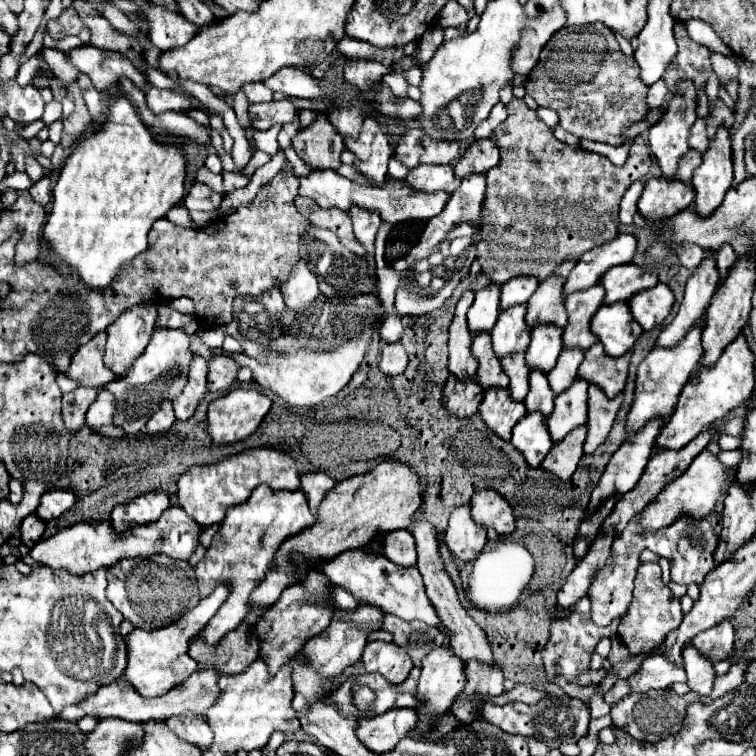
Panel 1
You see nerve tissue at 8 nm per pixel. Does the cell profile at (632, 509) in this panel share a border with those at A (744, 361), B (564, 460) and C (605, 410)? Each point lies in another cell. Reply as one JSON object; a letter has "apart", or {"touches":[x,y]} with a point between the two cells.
{"A":{"touches":[684,445]},"B":"apart","C":"apart"}

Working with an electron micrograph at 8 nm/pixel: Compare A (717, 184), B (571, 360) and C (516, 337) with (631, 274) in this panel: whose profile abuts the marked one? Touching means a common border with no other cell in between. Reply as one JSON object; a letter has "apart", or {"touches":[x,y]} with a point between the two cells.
{"A":"apart","B":"apart","C":"apart"}

